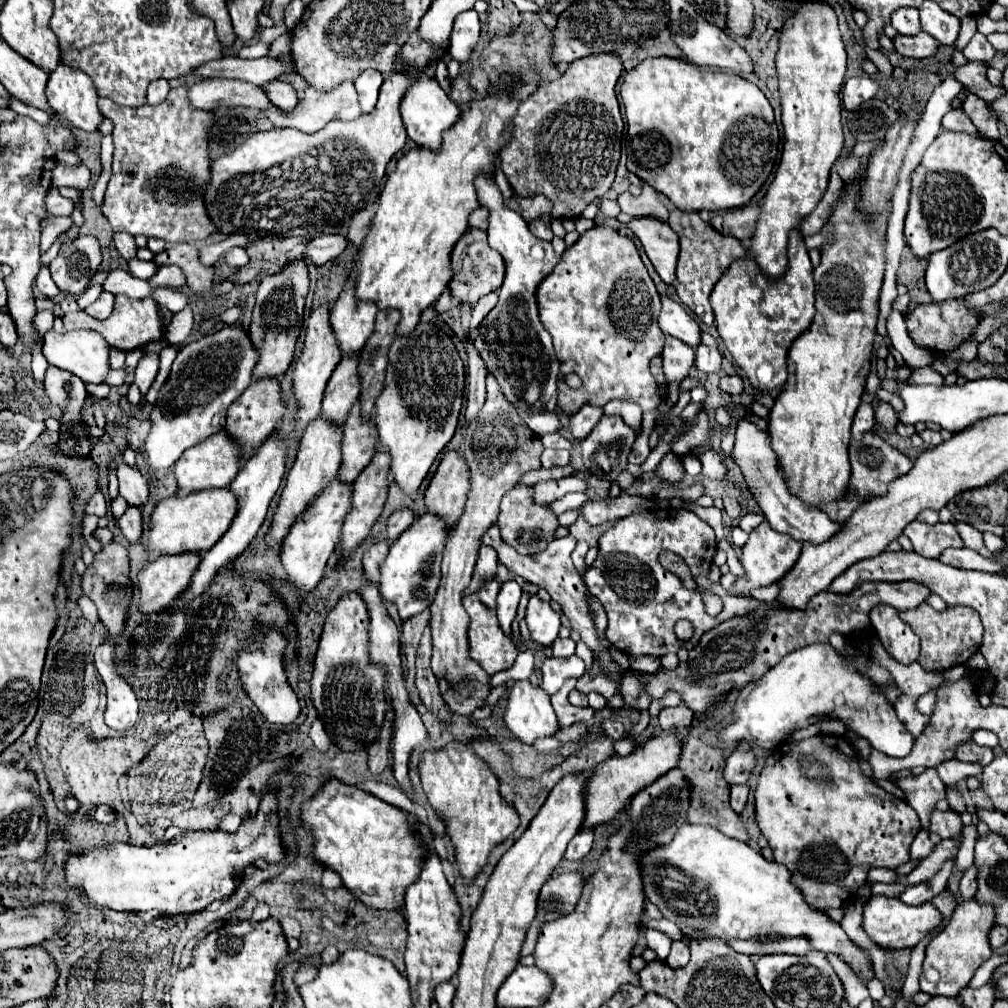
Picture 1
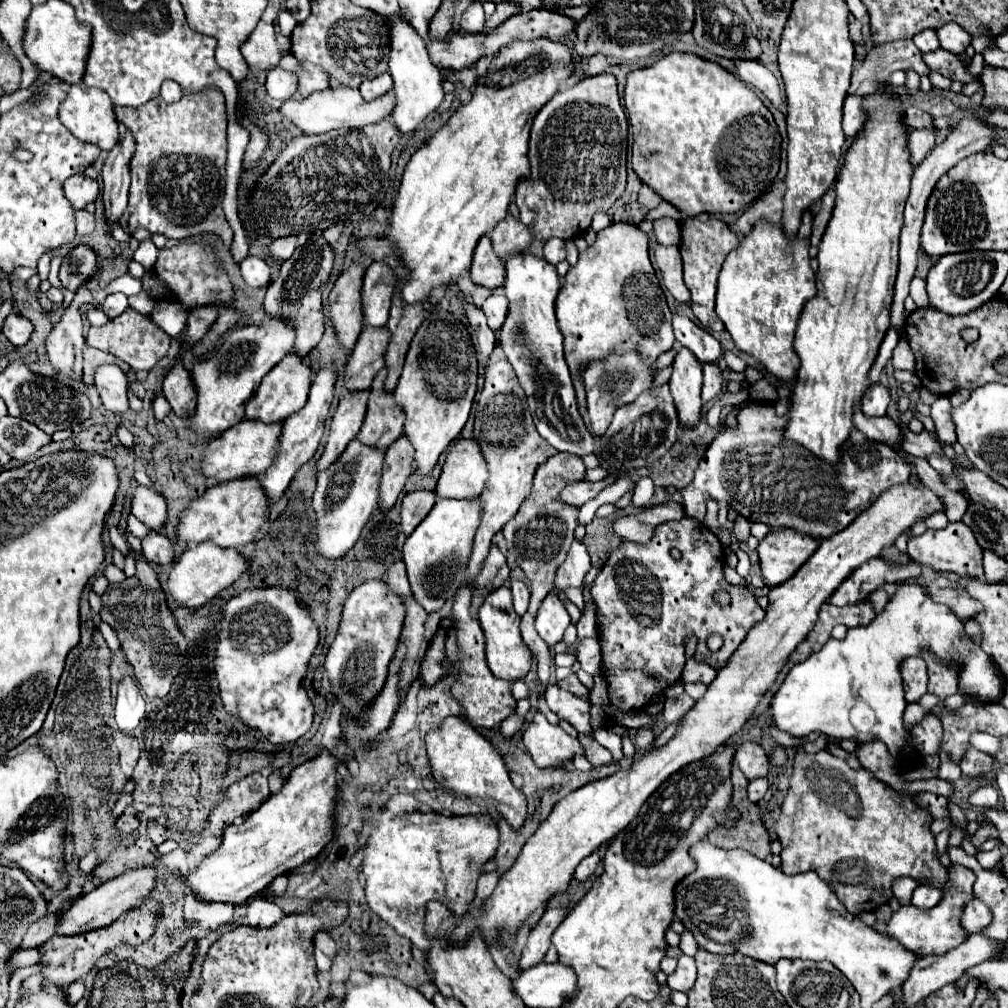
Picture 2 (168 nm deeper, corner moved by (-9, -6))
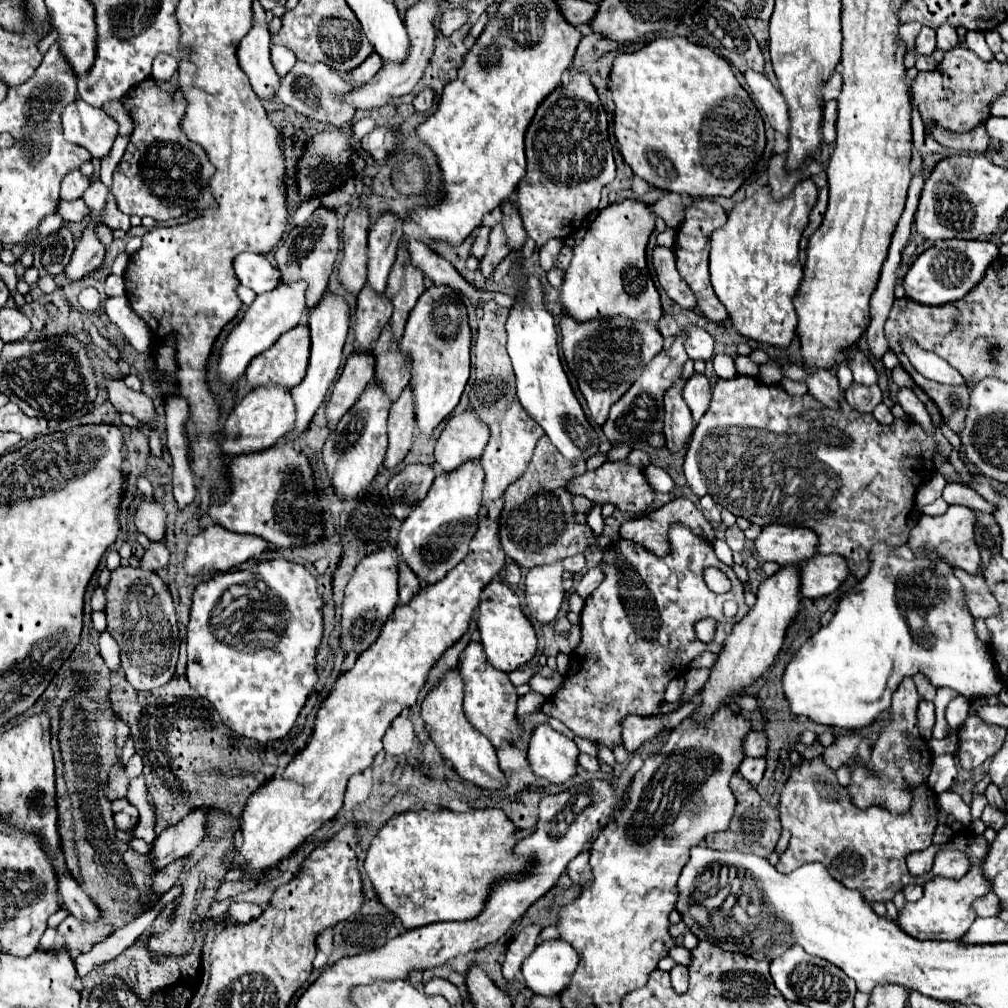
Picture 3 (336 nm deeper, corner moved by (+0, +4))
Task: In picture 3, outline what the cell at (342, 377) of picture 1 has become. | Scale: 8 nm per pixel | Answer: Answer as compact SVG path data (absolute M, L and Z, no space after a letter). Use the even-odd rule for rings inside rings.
M368 285L358 293L354 333L362 351L370 349L370 343L378 339L382 327L390 321L392 301L384 293L372 291Z

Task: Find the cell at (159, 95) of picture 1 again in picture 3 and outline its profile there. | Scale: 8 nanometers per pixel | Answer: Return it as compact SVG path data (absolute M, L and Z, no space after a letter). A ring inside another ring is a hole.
M160 53L152 65L152 77L158 81L170 81L170 77L176 73L176 69L178 69L176 57L172 57L168 53Z

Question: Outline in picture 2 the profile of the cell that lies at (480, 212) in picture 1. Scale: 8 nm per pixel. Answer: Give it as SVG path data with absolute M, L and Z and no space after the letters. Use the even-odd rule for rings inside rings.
M509 213L503 221L499 221L493 227L493 231L487 237L491 239L499 259L503 261L503 257L509 255L509 251L527 251L529 249L529 245L533 243L533 229Z

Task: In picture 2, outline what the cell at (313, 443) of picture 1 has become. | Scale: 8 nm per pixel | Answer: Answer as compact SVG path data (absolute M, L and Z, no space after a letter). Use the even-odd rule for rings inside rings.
M361 391L361 395L345 395L339 401L333 413L333 419L329 425L329 437L327 437L323 455L317 461L315 473L321 473L329 465L333 465L333 461L341 455L341 451L345 451L349 441L357 437L365 417L367 397L369 397L369 391Z

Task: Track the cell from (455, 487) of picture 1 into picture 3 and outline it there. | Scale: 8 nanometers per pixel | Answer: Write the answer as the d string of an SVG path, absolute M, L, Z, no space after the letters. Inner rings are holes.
M474 411L452 415L436 441L436 465L442 471L452 471L468 459L480 459L488 443L490 429L476 417Z

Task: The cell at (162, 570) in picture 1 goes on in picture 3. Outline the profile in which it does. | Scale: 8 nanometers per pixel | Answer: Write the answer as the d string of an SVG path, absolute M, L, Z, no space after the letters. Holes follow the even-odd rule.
M214 523L190 541L188 553L186 553L186 559L184 559L184 569L186 569L188 575L206 575L206 573L230 571L230 569L242 565L248 559L260 557L268 547L270 547L270 543L256 537L256 535L238 535L238 533L224 529L222 525Z

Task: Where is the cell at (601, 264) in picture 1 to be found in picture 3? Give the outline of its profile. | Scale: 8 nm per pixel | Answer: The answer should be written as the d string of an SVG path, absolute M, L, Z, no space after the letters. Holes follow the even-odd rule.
M626 199L600 209L582 243L574 247L570 267L564 271L560 291L562 307L578 321L626 315L636 321L658 321L662 317L660 295L646 265L646 245L654 231L656 213L640 199Z

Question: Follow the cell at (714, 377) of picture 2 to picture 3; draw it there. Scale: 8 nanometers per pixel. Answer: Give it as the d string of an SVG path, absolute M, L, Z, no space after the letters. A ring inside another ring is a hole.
M694 373L686 385L684 385L684 391L682 391L682 399L686 401L690 413L692 413L692 419L694 421L700 421L702 415L708 411L710 407L710 401L712 401L712 389L710 389L710 381L700 375L700 373Z

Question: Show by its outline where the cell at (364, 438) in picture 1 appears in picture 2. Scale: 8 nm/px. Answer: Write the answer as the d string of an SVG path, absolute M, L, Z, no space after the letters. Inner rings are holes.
M385 369L379 371L377 379L373 379L367 415L357 439L369 447L389 449L389 445L393 445L401 437L405 415L397 411L397 405L393 403L393 395L391 393L385 395L383 381L385 381Z

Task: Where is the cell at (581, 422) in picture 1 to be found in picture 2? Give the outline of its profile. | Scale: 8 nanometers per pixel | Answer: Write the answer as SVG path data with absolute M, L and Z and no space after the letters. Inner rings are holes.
M621 355L621 359L609 359L609 363L589 363L585 367L585 391L587 391L587 405L589 405L589 419L591 429L595 435L603 435L613 419L613 413L619 405L631 403L637 399L649 385L653 383L653 375L641 367L641 359L637 355Z

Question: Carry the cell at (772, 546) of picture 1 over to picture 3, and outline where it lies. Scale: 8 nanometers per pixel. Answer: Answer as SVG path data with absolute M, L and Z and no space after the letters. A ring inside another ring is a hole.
M768 525L756 539L756 553L762 561L792 565L816 553L818 535L808 527Z

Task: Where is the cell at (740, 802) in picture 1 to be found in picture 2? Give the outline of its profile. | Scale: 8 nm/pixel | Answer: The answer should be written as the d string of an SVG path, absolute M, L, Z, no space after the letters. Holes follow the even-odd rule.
M753 779L747 787L747 797L751 803L757 803L759 799L763 799L765 791L767 791L767 779Z

